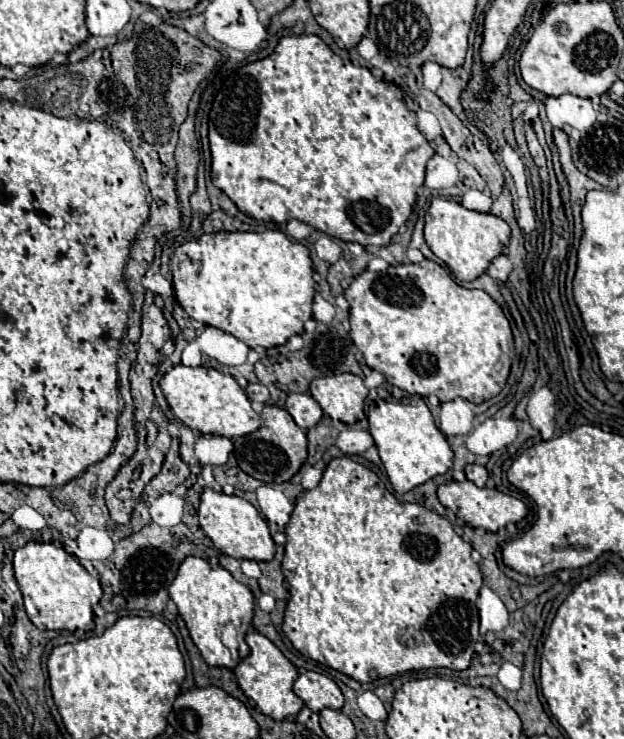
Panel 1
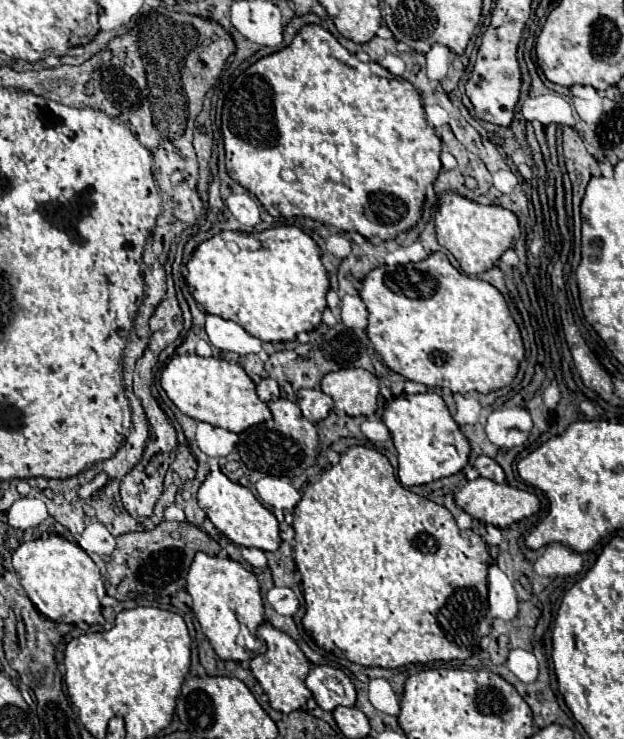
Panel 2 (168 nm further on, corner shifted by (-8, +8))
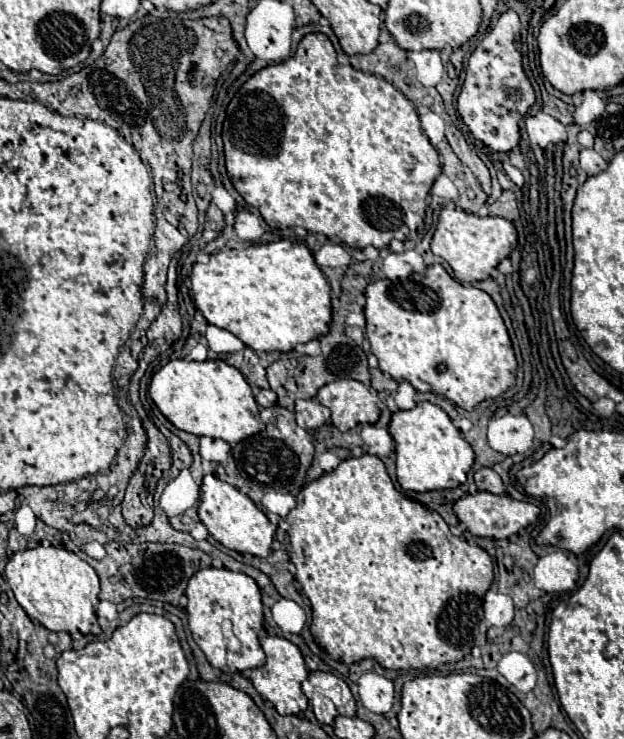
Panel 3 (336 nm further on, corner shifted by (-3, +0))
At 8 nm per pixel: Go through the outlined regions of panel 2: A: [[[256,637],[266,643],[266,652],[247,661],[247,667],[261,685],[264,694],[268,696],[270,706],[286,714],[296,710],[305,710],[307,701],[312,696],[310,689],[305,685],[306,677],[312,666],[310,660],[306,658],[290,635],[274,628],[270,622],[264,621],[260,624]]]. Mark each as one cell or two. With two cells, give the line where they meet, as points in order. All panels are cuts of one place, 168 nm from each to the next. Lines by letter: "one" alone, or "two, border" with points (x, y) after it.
A: one

